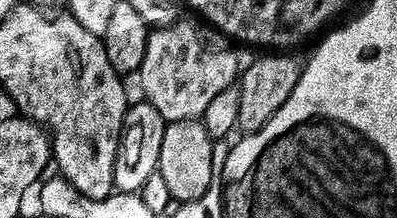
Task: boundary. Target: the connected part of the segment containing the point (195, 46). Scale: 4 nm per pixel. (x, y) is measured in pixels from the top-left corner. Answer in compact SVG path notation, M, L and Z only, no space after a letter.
M179 20L170 26L151 29L148 48L144 48L144 60L136 78L142 81L145 101L150 102L167 123L201 119L208 103L224 92L224 88L235 85L239 74L238 58L232 51L209 50L202 43L197 28L190 22Z

